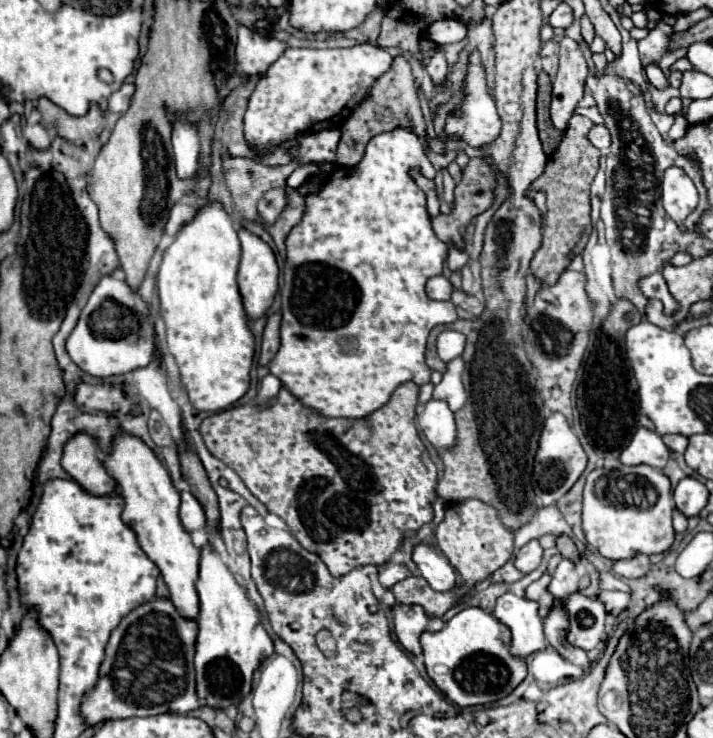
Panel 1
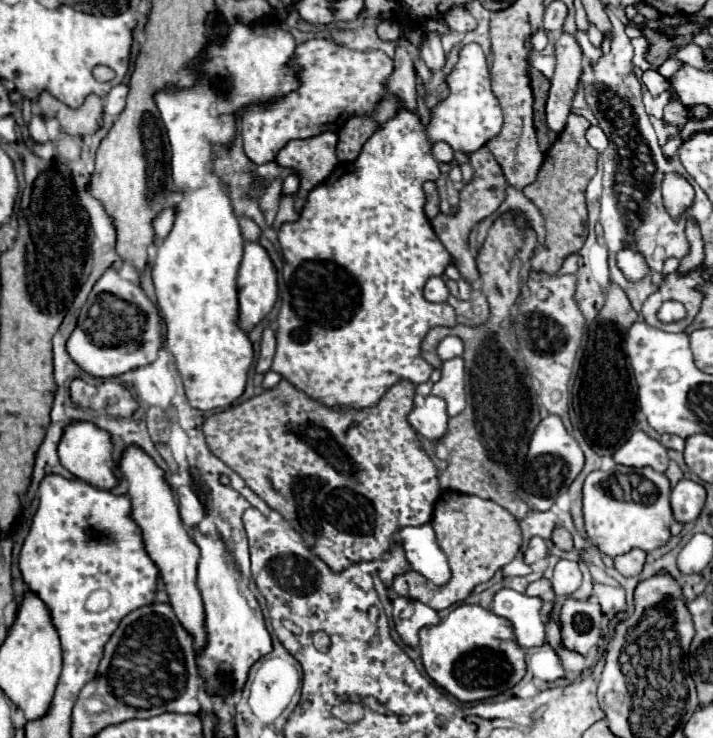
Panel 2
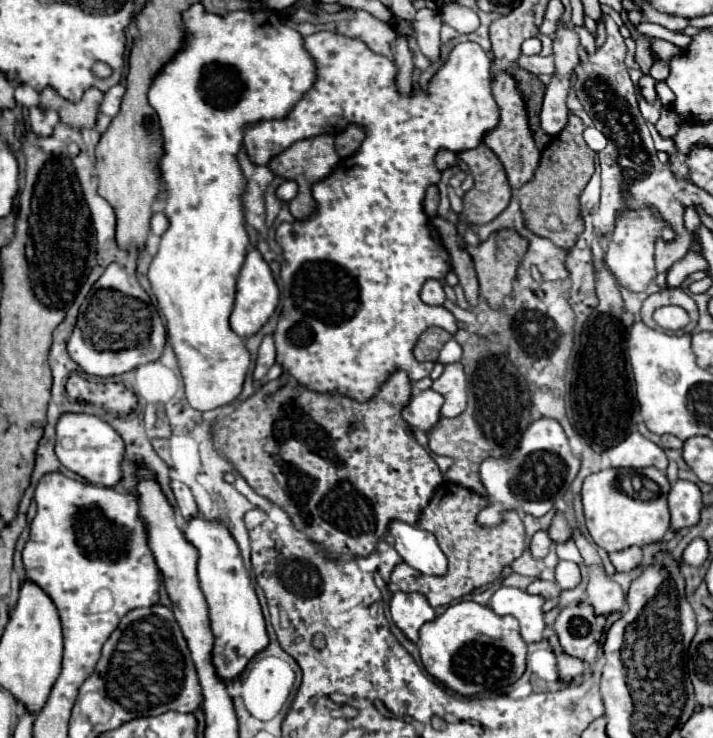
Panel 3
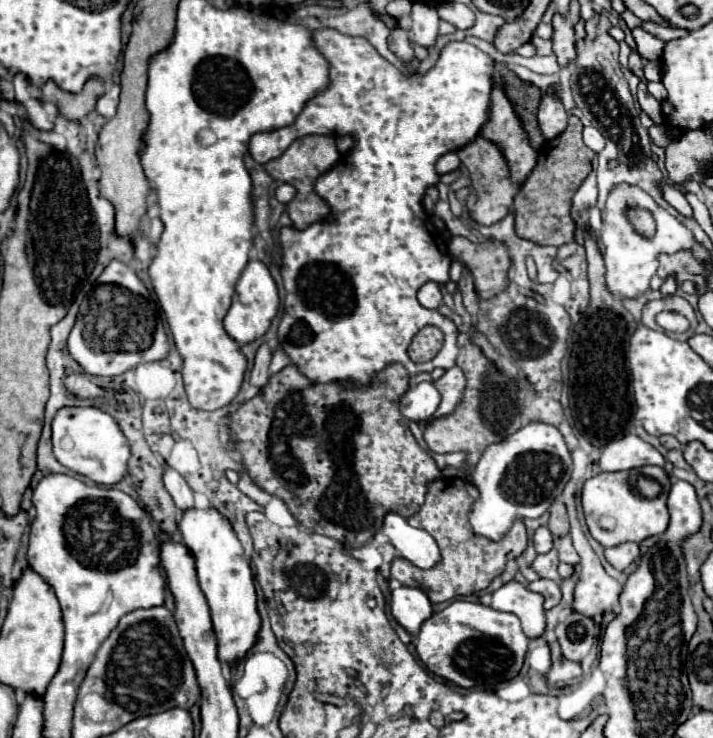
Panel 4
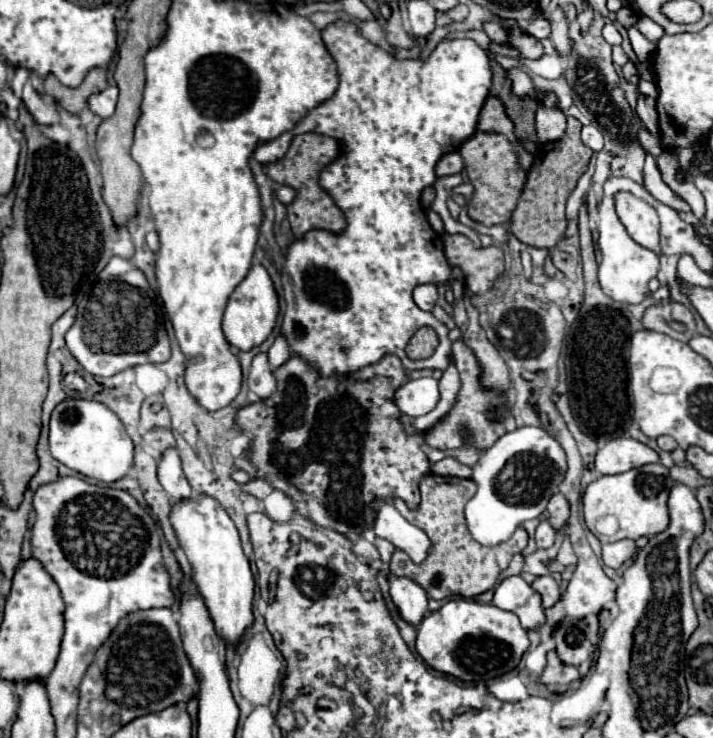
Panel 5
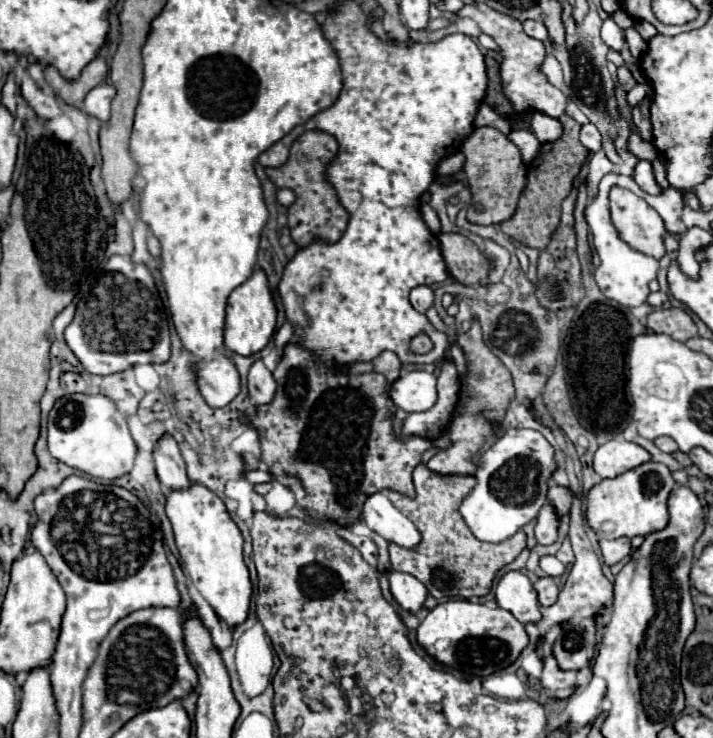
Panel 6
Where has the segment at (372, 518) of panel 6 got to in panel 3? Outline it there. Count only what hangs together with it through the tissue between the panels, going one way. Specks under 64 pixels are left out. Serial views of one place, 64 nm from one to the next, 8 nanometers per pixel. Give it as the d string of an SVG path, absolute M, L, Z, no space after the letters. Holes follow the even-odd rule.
M394 520L390 534L394 536L394 548L408 566L428 576L446 576L448 560L432 532Z

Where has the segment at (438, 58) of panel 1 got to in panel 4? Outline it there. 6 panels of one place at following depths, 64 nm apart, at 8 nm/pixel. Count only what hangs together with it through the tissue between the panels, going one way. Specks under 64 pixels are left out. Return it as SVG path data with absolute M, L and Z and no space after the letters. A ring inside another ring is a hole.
M414 2L412 6L412 28L410 28L410 38L414 44L432 48L438 38L438 12L436 6L428 4L418 4Z

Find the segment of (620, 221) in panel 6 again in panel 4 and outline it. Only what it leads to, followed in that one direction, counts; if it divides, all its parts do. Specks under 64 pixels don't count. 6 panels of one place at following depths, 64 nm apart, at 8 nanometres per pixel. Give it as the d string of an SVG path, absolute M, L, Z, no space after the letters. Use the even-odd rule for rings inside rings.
M634 212L636 218L632 218L636 230L642 234L642 236L652 236L654 234L654 220L652 220L652 214L650 212Z

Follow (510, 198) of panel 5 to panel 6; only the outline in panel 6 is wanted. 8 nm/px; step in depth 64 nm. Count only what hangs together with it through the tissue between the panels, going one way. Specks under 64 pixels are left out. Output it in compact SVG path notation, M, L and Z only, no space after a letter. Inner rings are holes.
M476 128L462 144L462 154L466 156L464 174L472 190L472 204L468 206L468 220L482 224L506 222L518 204L518 198L526 184L526 166L522 162L520 150L496 128Z

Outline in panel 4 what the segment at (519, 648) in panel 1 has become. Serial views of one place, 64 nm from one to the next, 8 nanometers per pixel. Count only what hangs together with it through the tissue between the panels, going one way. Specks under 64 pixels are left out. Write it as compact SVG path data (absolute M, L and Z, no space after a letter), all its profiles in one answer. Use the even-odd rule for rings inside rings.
M518 582L502 584L492 594L492 608L500 612L512 612L520 618L522 630L526 638L538 638L544 632L546 618L544 618L544 596L530 592L526 586Z

